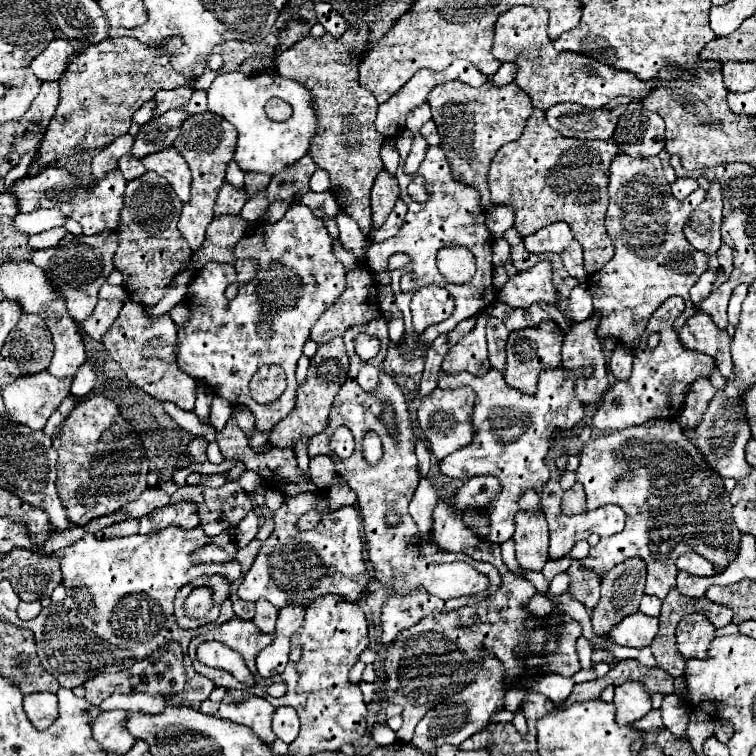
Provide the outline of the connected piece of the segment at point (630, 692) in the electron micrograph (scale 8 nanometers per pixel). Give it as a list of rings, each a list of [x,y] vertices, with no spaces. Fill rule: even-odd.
[[[626,681],[618,685],[614,703],[616,703],[616,723],[618,725],[634,723],[652,709],[650,695],[640,681]]]

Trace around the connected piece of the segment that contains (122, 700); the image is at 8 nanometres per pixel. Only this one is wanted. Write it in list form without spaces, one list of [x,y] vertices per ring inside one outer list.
[[[132,693],[132,695],[112,695],[105,699],[100,706],[101,711],[105,709],[118,710],[132,709],[142,713],[158,713],[166,705],[164,697],[152,697],[146,693]]]

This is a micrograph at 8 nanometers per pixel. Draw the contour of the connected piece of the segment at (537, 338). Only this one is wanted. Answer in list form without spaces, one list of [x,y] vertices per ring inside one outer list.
[[[542,321],[538,327],[528,327],[522,331],[512,331],[508,337],[508,359],[506,359],[506,373],[504,379],[510,387],[516,387],[526,393],[536,393],[538,389],[538,375],[542,369],[558,369],[562,367],[560,349],[562,349],[564,335],[554,321]]]

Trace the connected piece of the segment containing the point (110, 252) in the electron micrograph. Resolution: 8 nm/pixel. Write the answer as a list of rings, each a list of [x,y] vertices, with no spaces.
[[[104,229],[90,237],[68,233],[54,247],[32,251],[30,261],[46,273],[50,285],[64,297],[70,317],[76,323],[82,323],[94,311],[96,301],[98,301],[96,295],[98,295],[100,287],[106,283],[110,271],[114,269],[112,257],[116,253],[116,247],[118,247],[118,235],[114,229]]]

